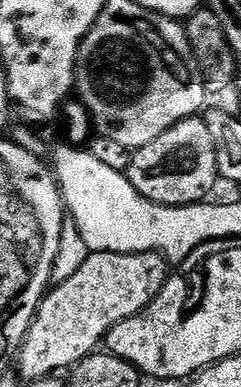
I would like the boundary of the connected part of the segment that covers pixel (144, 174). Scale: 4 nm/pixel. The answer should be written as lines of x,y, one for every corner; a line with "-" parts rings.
200,117
175,123
166,129
166,133
154,137
154,141
132,151
132,160
126,174
130,185
134,185
142,197
153,198
157,203
165,203
167,207
188,207
201,202
218,177
210,129
206,129

